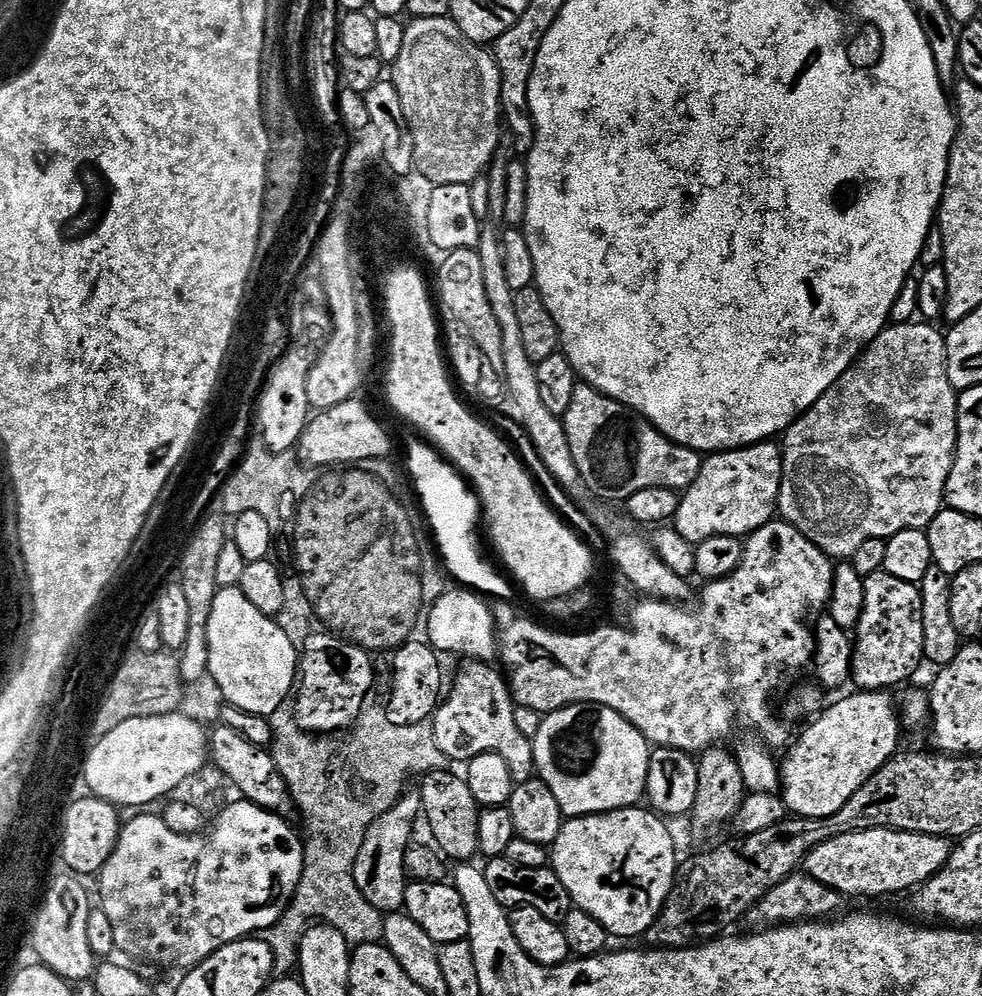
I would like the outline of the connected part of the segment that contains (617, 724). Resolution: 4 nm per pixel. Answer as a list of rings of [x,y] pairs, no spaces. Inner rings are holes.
[[[571,704],[565,708],[559,708],[556,712],[547,713],[541,720],[544,721],[541,722],[540,729],[537,730],[536,736],[534,735],[532,740],[532,753],[536,759],[536,772],[539,779],[544,780],[546,786],[550,786],[554,798],[558,798],[558,806],[564,811],[565,817],[599,816],[602,812],[616,812],[619,808],[631,808],[639,805],[645,799],[652,748],[649,745],[648,739],[633,724],[626,722],[626,718],[622,718],[622,714],[618,714],[601,704]]]

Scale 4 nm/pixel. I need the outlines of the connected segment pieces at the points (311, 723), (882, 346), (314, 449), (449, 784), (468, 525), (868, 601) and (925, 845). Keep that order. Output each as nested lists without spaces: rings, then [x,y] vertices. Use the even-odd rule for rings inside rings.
[[[316,630],[303,637],[304,648],[298,652],[298,687],[294,692],[294,719],[309,734],[334,734],[339,728],[348,728],[366,708],[366,702],[356,700],[350,682],[344,682],[332,664],[328,664],[330,648],[324,648],[324,630]]]
[[[920,322],[924,324],[896,324],[879,332],[875,340],[865,347],[858,359],[852,363],[842,374],[842,378],[838,378],[838,382],[834,382],[834,386],[830,386],[830,390],[826,390],[826,394],[822,394],[822,398],[818,398],[818,402],[814,402],[814,406],[804,415],[799,416],[798,419],[788,427],[788,431],[782,436],[782,451],[784,454],[784,461],[782,462],[782,482],[780,483],[780,502],[778,505],[779,519],[784,520],[790,526],[797,528],[802,534],[806,534],[806,538],[810,538],[810,542],[814,542],[814,546],[818,546],[818,550],[825,552],[827,556],[833,558],[850,558],[854,554],[854,550],[858,550],[858,546],[862,546],[862,542],[866,542],[866,538],[882,538],[887,540],[888,537],[898,534],[902,530],[910,530],[911,528],[918,528],[921,530],[927,529],[929,522],[938,515],[938,513],[945,507],[944,491],[946,490],[946,482],[950,478],[950,470],[952,463],[956,457],[956,435],[958,434],[958,422],[956,421],[956,401],[958,399],[957,389],[952,387],[948,371],[946,370],[946,346],[944,345],[946,336],[943,331],[939,332],[936,328],[931,328],[931,323]]]
[[[353,398],[333,408],[317,411],[309,419],[298,445],[298,456],[303,463],[314,468],[358,466],[363,459],[387,457],[391,448],[392,440],[387,430],[372,417],[371,410],[360,398]]]
[[[452,770],[429,771],[423,779],[425,780],[418,785],[420,807],[423,819],[428,819],[428,828],[436,839],[435,847],[449,861],[450,859],[452,862],[471,861],[477,855],[481,805],[477,804],[474,794],[470,794],[467,779],[463,775],[455,776]]]
[[[412,434],[409,438],[408,445],[404,448],[404,456],[408,459],[408,472],[412,475],[413,482],[416,483],[420,504],[424,507],[425,514],[428,515],[428,524],[432,527],[433,534],[436,535],[436,544],[440,547],[440,556],[444,559],[443,567],[447,575],[451,579],[453,576],[456,579],[453,581],[459,582],[463,587],[475,590],[485,597],[497,596],[500,602],[511,601],[508,599],[512,596],[513,585],[509,577],[499,576],[484,561],[484,556],[480,553],[480,544],[476,541],[476,520],[478,524],[482,509],[468,481],[427,440],[419,435]]]
[[[875,572],[869,576],[863,577],[865,588],[865,602],[862,605],[861,616],[857,620],[856,627],[854,629],[854,643],[852,645],[852,678],[851,683],[855,685],[857,689],[865,692],[879,692],[881,690],[892,690],[895,684],[907,685],[912,675],[919,670],[920,664],[924,660],[924,643],[922,642],[922,594],[919,587],[910,582],[902,582],[902,578],[894,578],[894,574],[889,572]]]
[[[875,828],[842,834],[838,838],[830,838],[830,842],[822,842],[822,846],[814,846],[804,859],[802,868],[810,878],[822,882],[822,886],[830,886],[845,898],[888,896],[891,892],[907,893],[919,889],[921,884],[944,868],[952,849],[953,845],[942,836]]]

